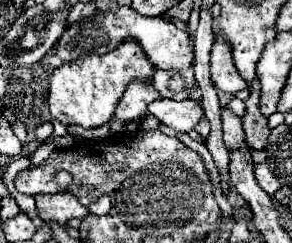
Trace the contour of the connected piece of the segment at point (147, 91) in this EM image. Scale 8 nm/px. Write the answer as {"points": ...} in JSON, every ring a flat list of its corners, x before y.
{"points":[[133,81,123,93,121,103,115,109,115,117,111,119,111,133,123,131,125,123,137,119,139,115,147,115,147,105,155,99,161,99,159,91,151,81]]}

